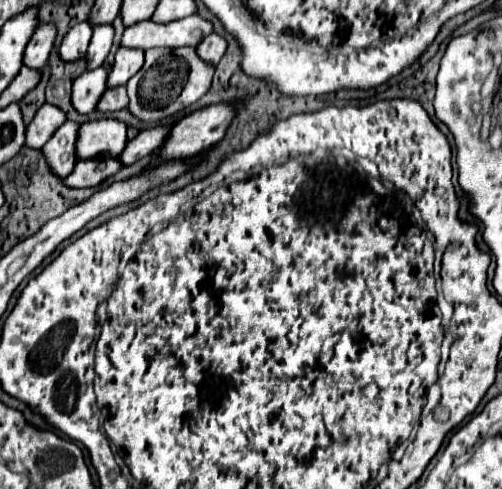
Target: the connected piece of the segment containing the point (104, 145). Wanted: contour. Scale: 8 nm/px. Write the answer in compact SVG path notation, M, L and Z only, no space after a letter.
M100 118L80 126L76 156L84 158L116 158L128 142L128 126L116 118Z

